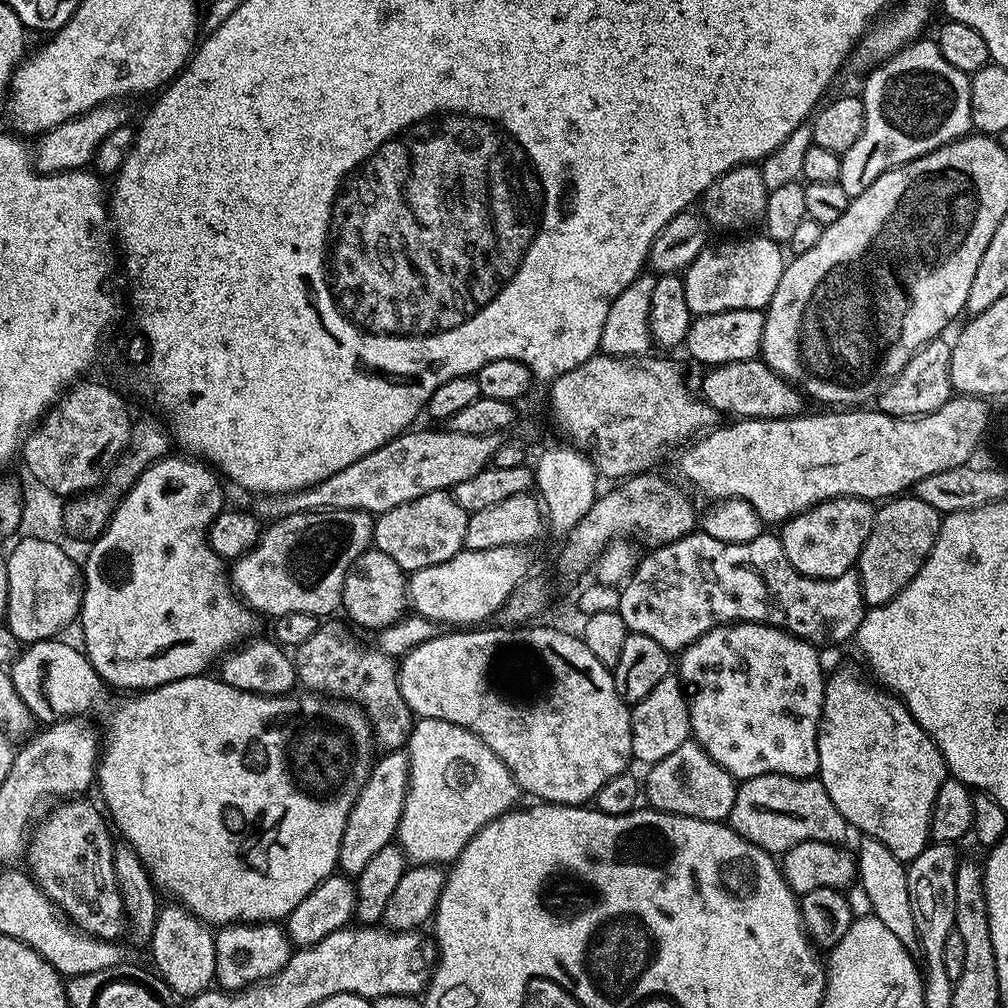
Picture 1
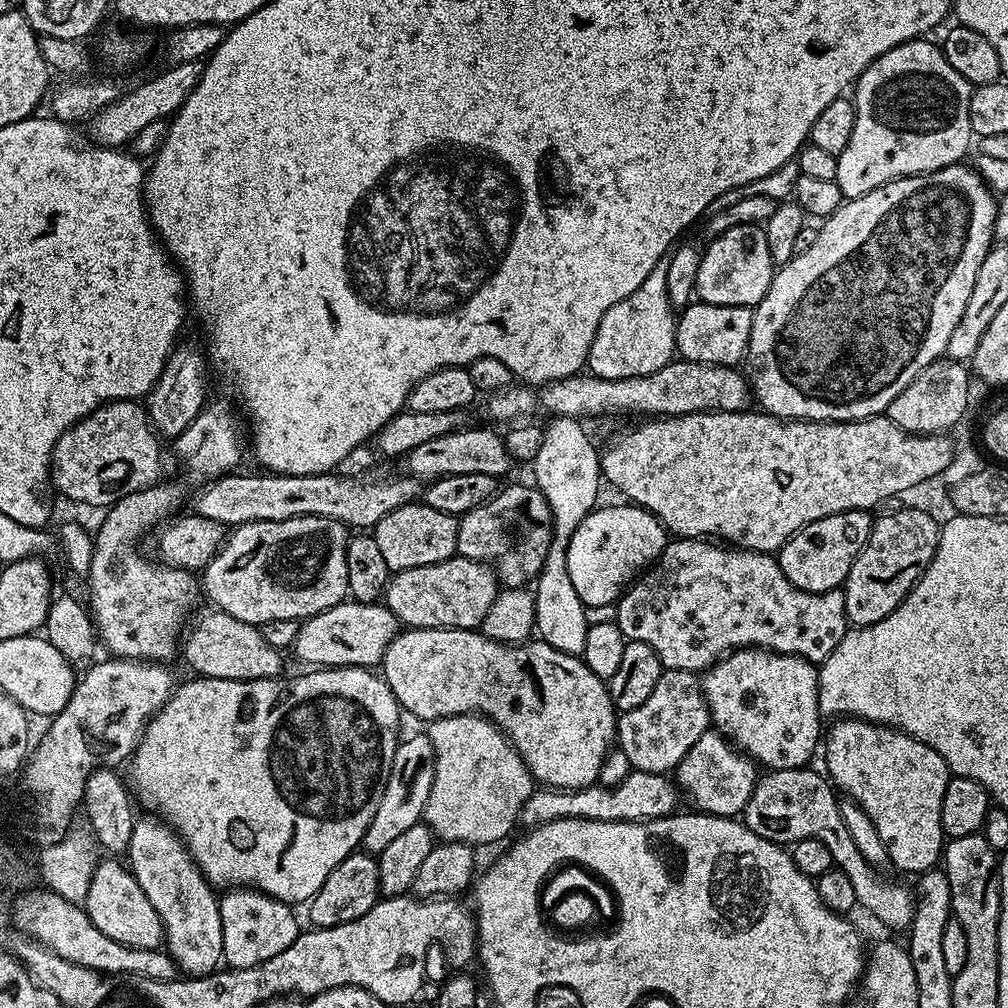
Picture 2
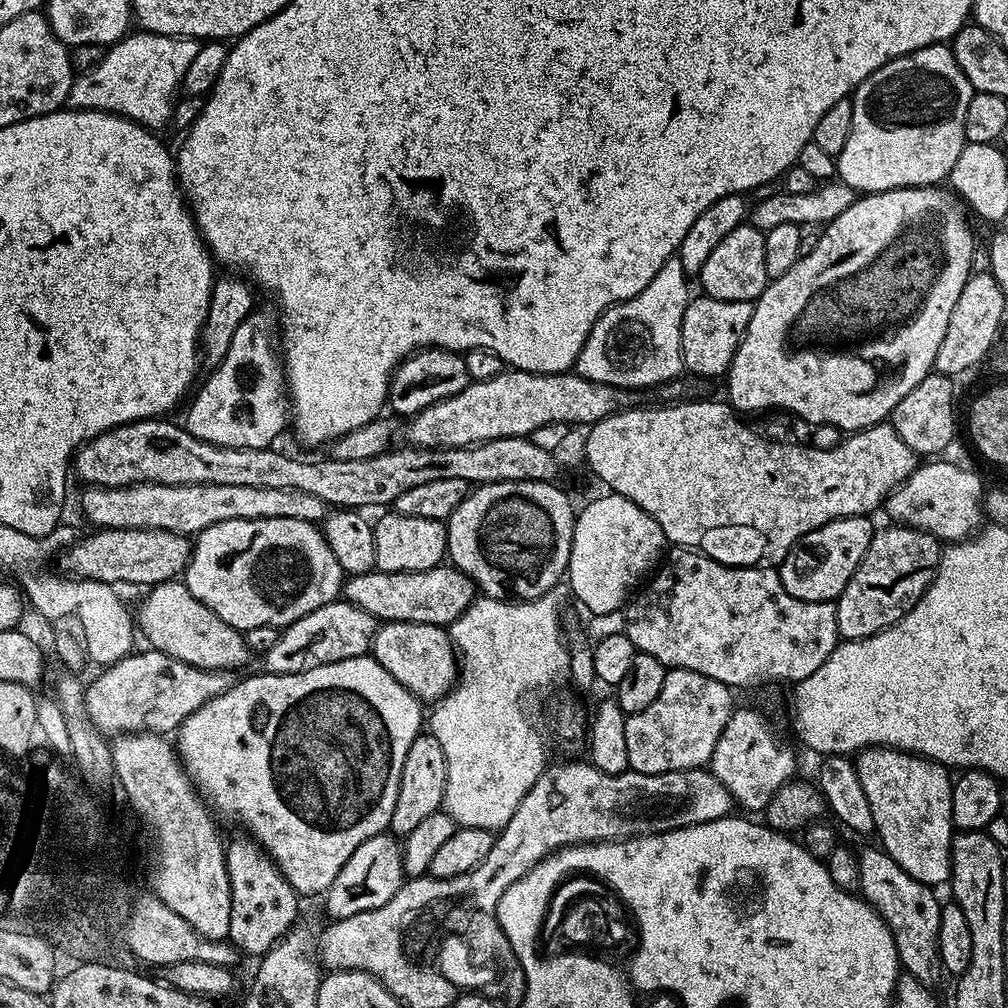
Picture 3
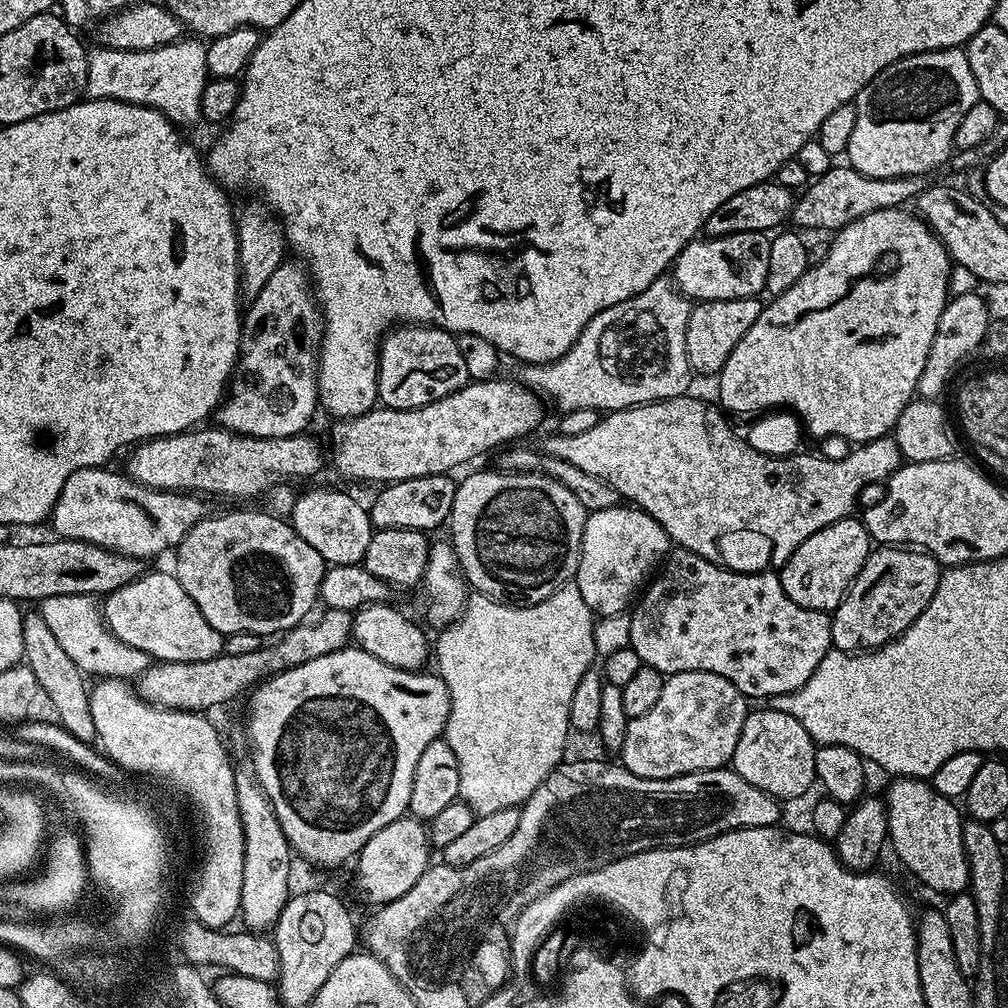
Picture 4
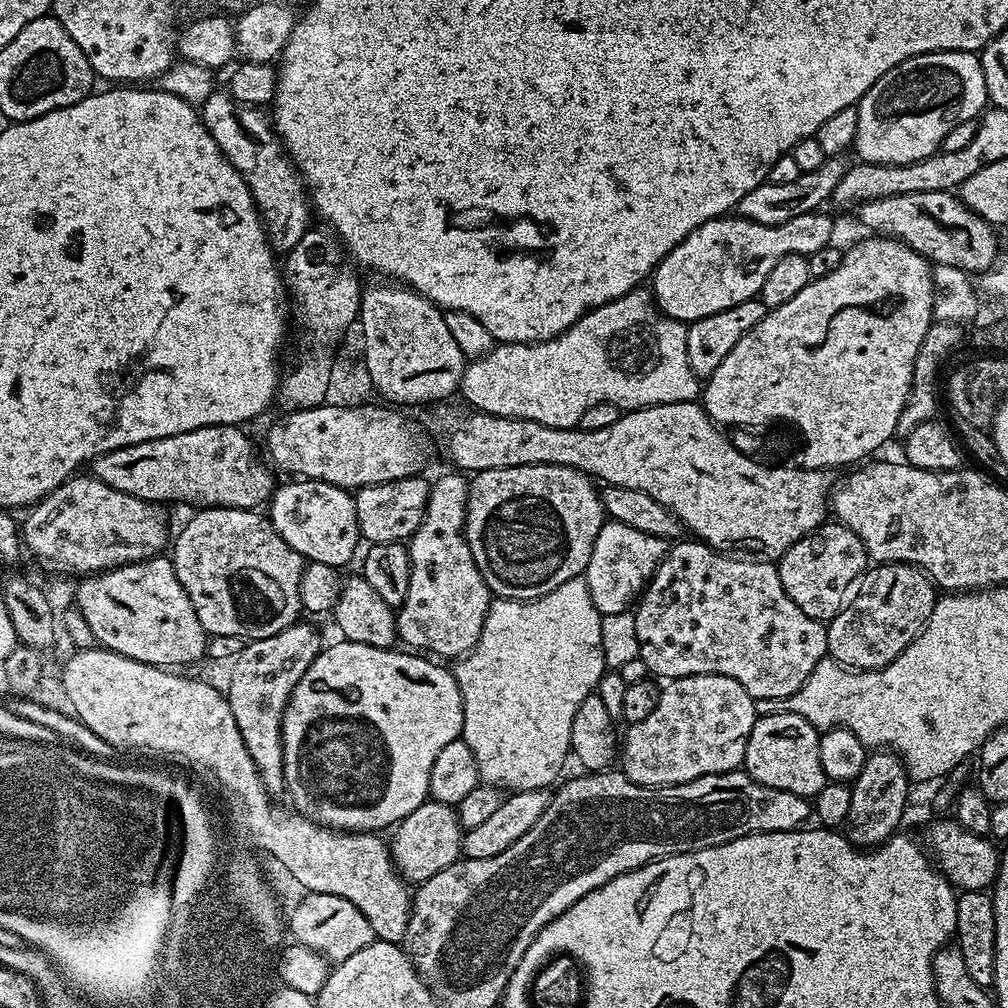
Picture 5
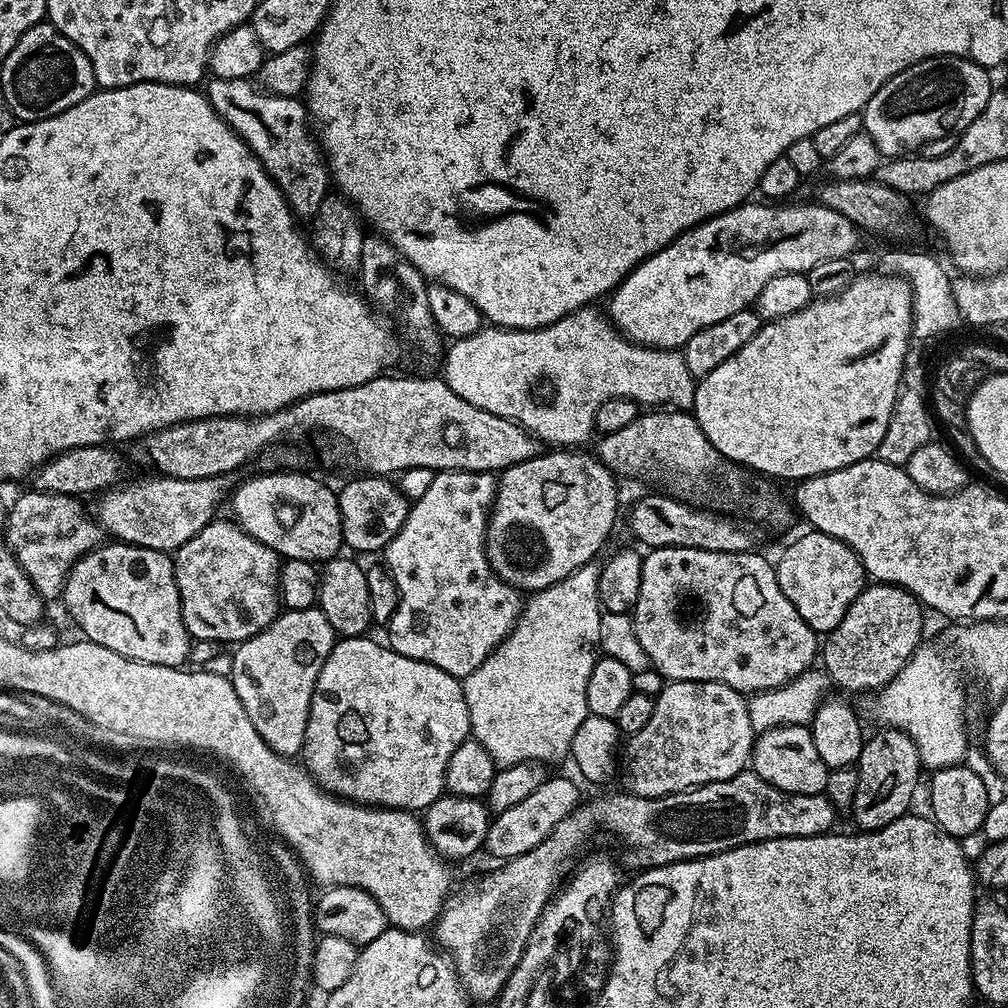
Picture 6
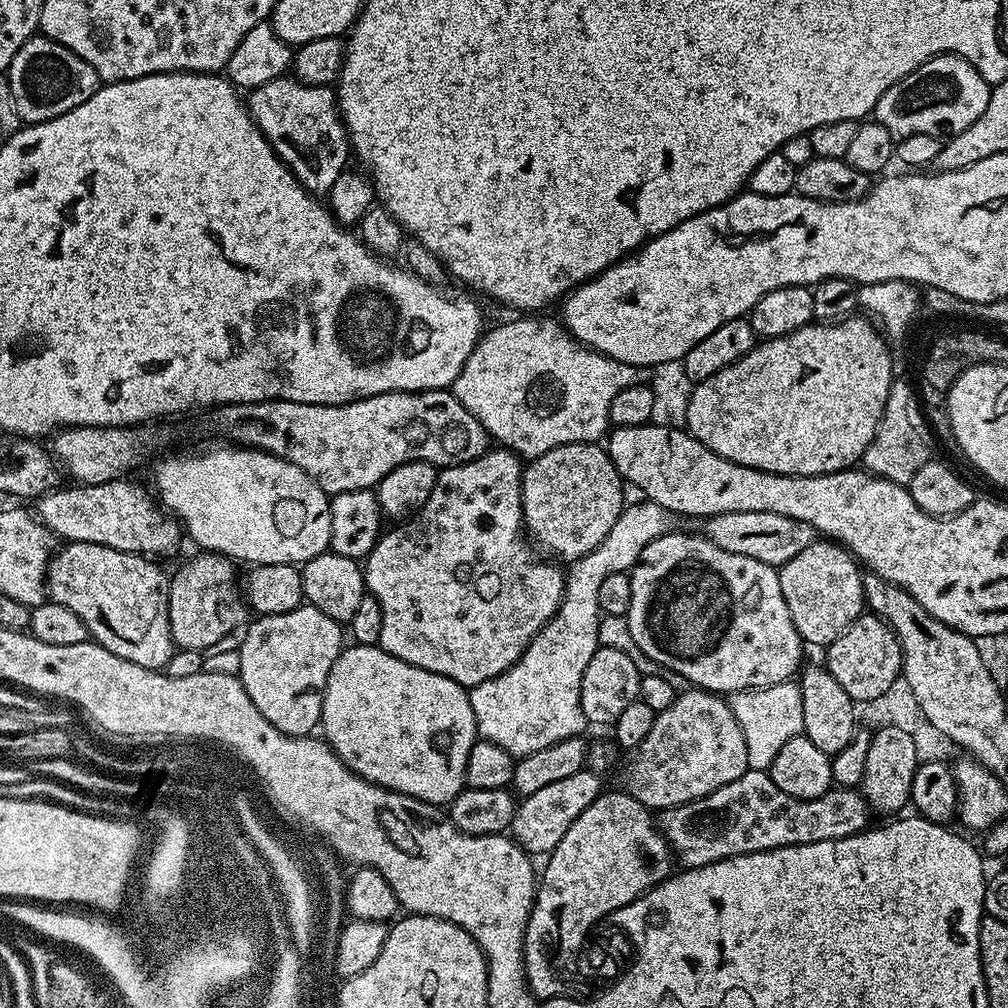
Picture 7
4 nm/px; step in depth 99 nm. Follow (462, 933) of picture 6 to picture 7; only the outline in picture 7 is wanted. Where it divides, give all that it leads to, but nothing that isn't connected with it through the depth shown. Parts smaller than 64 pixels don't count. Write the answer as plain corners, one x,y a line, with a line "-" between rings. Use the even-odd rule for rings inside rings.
749,770
734,782
714,790
709,796
686,802
677,808
665,808
659,813
658,827
663,832
677,861
684,868
701,868
731,856
745,856
751,852
774,850
806,842
841,840
865,831
869,827
870,809
863,795
856,788
833,787
826,794
813,800
795,800
790,794
778,790
767,771

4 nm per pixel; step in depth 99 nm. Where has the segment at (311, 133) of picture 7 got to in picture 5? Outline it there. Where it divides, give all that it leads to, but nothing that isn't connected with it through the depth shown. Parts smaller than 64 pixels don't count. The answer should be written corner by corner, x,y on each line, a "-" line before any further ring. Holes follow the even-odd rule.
213,90
210,98
206,98
199,109
199,114
214,142
218,142
224,157
247,182
260,212
260,219
264,221
268,243
280,254
286,254
294,246
298,246
302,234
309,230
308,219
313,219
314,216
310,207
310,193
304,187
304,180
292,163
291,156
285,152
269,113
263,107
236,101
228,90

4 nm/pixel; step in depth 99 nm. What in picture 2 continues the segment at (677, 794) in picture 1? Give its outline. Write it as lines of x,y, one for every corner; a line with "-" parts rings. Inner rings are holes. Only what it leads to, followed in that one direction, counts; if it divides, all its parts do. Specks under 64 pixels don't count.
715,730
704,732
702,738
698,738
698,742
690,748
686,758
682,758
682,762
674,769
677,789
687,799
688,796
692,799
693,809
710,816
739,817
754,794
757,779
756,761
751,756
745,756
728,737

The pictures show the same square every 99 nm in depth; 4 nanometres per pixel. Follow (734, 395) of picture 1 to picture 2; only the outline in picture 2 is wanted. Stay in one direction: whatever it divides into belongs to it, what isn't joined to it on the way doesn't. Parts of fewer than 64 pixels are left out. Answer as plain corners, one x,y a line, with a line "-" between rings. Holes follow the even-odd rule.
683,358
673,360
654,374
634,378
603,380
600,376
577,374
565,380
545,383
540,404
553,417
608,416
610,414
642,414
663,418
698,412
742,412
752,404
753,392
748,378
735,367
723,364
690,363

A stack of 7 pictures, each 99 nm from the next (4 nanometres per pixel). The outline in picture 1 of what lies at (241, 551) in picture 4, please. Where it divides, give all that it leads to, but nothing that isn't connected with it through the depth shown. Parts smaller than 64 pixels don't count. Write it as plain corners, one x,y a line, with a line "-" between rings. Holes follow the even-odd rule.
334,510
323,512
299,512
293,516
284,516
271,521
261,531
260,541
241,556
230,568
230,579
239,599
253,612
275,618
282,614
314,614
328,618
335,608
342,604
342,586
350,566
362,553
373,547
373,513
360,510

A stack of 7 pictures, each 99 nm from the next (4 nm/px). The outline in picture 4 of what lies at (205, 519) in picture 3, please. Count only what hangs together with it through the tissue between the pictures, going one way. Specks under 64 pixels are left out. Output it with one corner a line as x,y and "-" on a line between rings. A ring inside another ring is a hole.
107,467
83,468
74,470
70,478
66,478
66,486
62,486
62,494
58,494
58,502
50,517
50,525
57,537
66,540
81,540
94,546
109,548
127,556
145,558
156,556
159,552
175,549
186,538
186,534
198,521
205,519
205,501
199,495
190,492
167,492
157,488
142,486
132,480
123,471
107,472

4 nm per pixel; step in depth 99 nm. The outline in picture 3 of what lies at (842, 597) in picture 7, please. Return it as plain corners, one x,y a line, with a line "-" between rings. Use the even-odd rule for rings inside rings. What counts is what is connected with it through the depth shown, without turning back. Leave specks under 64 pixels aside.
843,516
826,522
806,535
788,551
788,557
780,561
778,571
786,594
806,602
836,601
846,590
846,582
858,570
862,558
872,541
874,524
868,516

